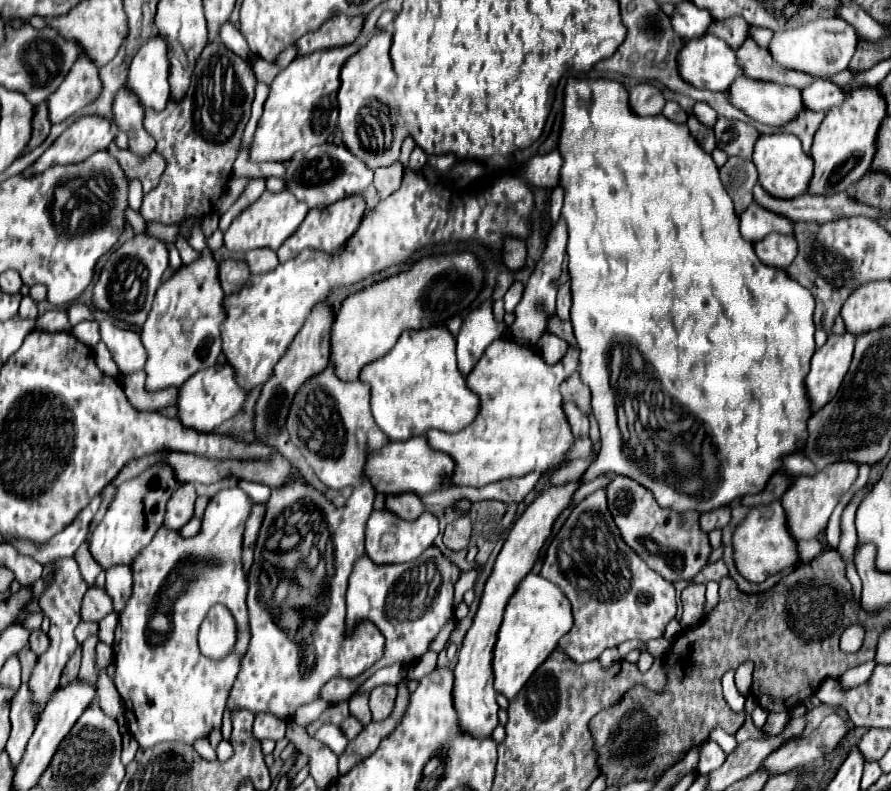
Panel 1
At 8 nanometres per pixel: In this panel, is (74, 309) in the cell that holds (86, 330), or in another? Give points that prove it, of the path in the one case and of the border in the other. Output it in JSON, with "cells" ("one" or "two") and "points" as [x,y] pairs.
{"cells":"two","points":[[72,326],[77,325],[77,323],[80,323],[81,321],[94,320],[96,318]]}

